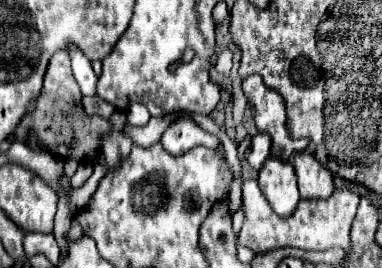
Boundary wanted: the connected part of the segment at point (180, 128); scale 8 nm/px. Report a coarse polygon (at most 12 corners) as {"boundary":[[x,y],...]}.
{"boundary":[[178,118],[162,146],[182,156],[194,146],[216,148],[220,140],[192,118]]}

